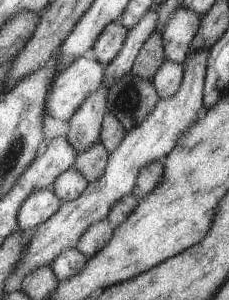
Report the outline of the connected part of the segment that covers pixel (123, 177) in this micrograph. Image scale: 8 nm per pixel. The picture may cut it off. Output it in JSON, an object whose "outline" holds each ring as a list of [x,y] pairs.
{"outline":[[[210,50],[192,51],[184,61],[185,73],[180,90],[173,96],[162,98],[152,112],[124,137],[120,146],[109,155],[109,163],[101,179],[90,182],[86,192],[75,201],[64,202],[50,220],[40,225],[31,234],[23,259],[20,261],[16,276],[26,278],[33,270],[41,266],[50,266],[56,257],[66,249],[78,249],[78,243],[84,233],[101,220],[107,220],[112,207],[121,198],[133,194],[140,171],[152,161],[162,161],[177,145],[181,134],[193,125],[202,109],[205,108],[205,82],[207,66],[211,57]]]}

